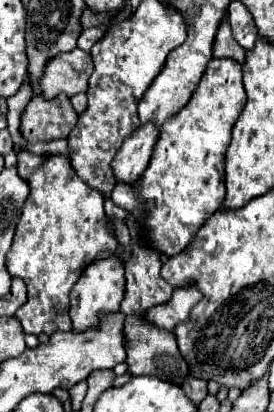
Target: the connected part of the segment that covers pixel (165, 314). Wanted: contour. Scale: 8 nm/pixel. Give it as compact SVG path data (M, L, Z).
M194 284L176 288L172 298L166 304L148 308L144 318L162 330L174 332L176 324L188 322L188 314L192 312L192 306L196 306L196 302L200 302L200 298L202 298L202 294L200 294L200 290L196 290Z

